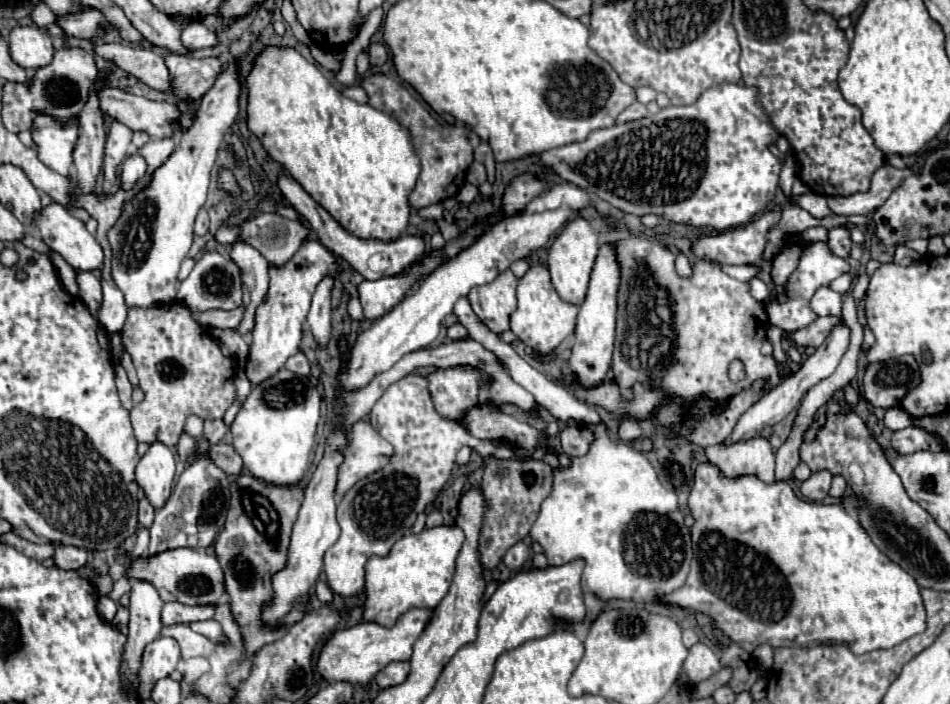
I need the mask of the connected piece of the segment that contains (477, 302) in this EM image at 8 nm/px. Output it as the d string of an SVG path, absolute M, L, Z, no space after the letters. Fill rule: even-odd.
M503 271L495 281L473 287L467 299L473 307L473 313L497 335L509 331L511 313L517 309L517 277L511 271Z

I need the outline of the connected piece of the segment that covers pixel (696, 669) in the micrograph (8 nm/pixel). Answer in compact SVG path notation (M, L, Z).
M697 643L689 649L689 655L683 663L683 669L687 671L687 675L693 683L699 683L699 681L705 681L711 675L719 673L721 663L719 663L719 657L715 655L715 651L711 647Z

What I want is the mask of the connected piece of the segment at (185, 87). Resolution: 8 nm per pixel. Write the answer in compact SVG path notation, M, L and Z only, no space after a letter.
M167 55L165 65L173 75L177 95L189 95L195 101L199 101L213 87L221 71L221 61L217 57L193 59L183 55Z

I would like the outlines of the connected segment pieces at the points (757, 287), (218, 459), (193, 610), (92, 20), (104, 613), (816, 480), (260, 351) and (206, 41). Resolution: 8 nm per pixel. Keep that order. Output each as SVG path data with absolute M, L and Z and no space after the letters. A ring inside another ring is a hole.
M751 279L749 281L749 291L751 291L751 295L759 301L759 303L763 303L763 305L767 305L769 303L769 289L767 289L767 285L761 281L761 279Z
M225 443L213 445L209 451L209 457L229 475L241 475L243 471L243 459L231 445L225 445Z
M171 601L163 605L161 621L163 625L173 625L173 623L193 623L193 621L203 621L213 617L213 607L185 607L183 603Z
M89 7L89 15L77 15L77 19L61 19L59 17L61 27L65 27L65 33L69 37L79 37L79 39L91 39L95 35L103 35L105 33L105 19L103 15Z
M99 597L99 603L97 603L97 611L101 615L101 619L105 619L107 623L113 621L115 613L117 613L117 603L109 597Z
M823 469L823 471L817 471L817 473L813 473L807 481L803 481L801 483L801 493L803 493L803 497L807 497L807 499L811 499L811 501L823 501L825 497L827 497L827 491L829 491L829 487L831 487L831 471L827 471L827 469Z
M319 241L305 243L305 247L301 247L301 251L297 251L297 255L293 255L293 259L285 267L271 267L269 299L265 299L265 303L261 303L261 307L257 309L257 327L253 329L249 361L245 367L251 385L259 385L265 379L273 377L285 365L285 361L299 351L301 327L309 313L315 287L323 277L335 277L341 271L343 267L339 265L337 255L323 247Z
M191 23L183 29L181 41L193 49L205 49L205 47L215 47L219 43L219 35L213 29L205 27L203 23Z

